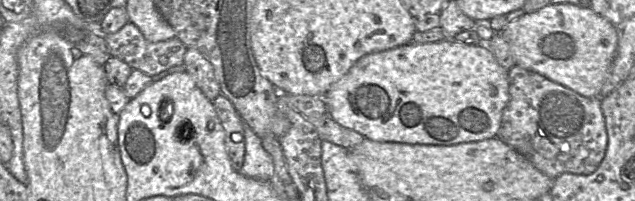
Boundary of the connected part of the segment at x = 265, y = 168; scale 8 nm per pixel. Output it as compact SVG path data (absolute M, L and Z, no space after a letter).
M250 126L245 127L245 156L241 170L244 176L259 180L270 180L274 164L262 144L262 138Z

